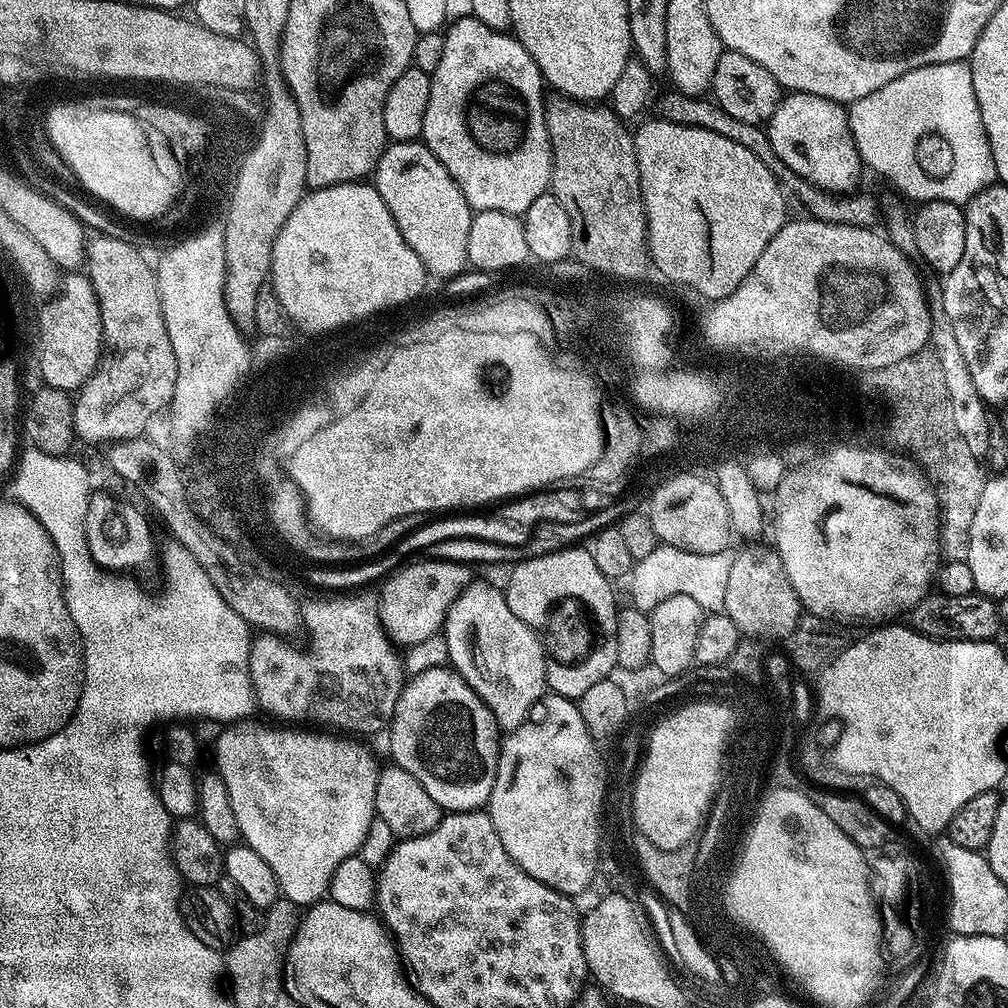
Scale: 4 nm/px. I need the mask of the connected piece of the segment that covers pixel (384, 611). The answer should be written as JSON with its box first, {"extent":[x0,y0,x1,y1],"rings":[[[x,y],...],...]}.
{"extent":[379,558,473,646],"rings":[[[421,558],[417,564],[405,563],[379,585],[380,621],[389,641],[396,646],[422,642],[443,629],[444,619],[462,590],[473,583],[473,569],[466,564]]]}

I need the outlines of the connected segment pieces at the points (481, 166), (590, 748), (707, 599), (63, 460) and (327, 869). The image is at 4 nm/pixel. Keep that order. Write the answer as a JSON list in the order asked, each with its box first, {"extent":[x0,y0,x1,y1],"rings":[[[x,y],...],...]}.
[{"extent":[422,14,552,216],"rings":[[[465,14],[461,20],[453,19],[447,25],[444,32],[444,49],[442,50],[442,62],[438,62],[438,70],[431,72],[432,85],[430,86],[430,102],[426,102],[426,118],[424,119],[424,134],[422,142],[446,166],[446,170],[454,178],[454,182],[462,190],[466,202],[476,212],[486,210],[498,210],[511,216],[520,216],[543,192],[549,191],[552,182],[552,143],[546,126],[546,85],[544,75],[538,70],[534,58],[516,40],[515,36],[507,31],[496,31],[477,20],[471,14]]]},{"extent":[486,694,606,898],"rings":[[[552,694],[547,697],[547,704],[548,713],[545,714],[544,720],[538,721],[537,724],[525,722],[503,737],[500,745],[500,757],[498,758],[498,770],[486,811],[488,817],[494,822],[494,830],[498,830],[498,838],[502,838],[502,846],[506,846],[506,854],[510,854],[510,858],[514,858],[517,866],[526,870],[526,874],[530,874],[530,878],[538,878],[538,882],[542,882],[548,888],[552,888],[564,896],[576,898],[579,897],[579,892],[586,891],[597,879],[596,873],[592,870],[592,864],[595,859],[597,808],[600,806],[601,787],[606,783],[604,760],[600,757],[599,750],[596,749],[599,748],[597,741],[593,740],[589,734],[586,722],[582,722],[580,705],[577,701],[570,700],[567,696]]]},{"extent":[630,543,733,614],"rings":[[[661,543],[654,554],[635,561],[630,573],[631,603],[648,614],[658,606],[658,602],[666,602],[666,598],[674,598],[674,594],[686,594],[686,598],[694,598],[694,602],[698,602],[705,613],[719,612],[725,603],[732,558],[733,553],[728,550],[714,554],[696,554]]]},{"extent":[12,452,90,552],"rings":[[[40,452],[26,454],[24,472],[16,468],[14,472],[15,481],[12,484],[13,490],[16,491],[15,499],[21,506],[28,508],[30,514],[34,514],[34,518],[38,518],[38,522],[42,522],[46,534],[50,534],[50,538],[58,552],[72,552],[74,542],[86,542],[84,519],[86,518],[88,497],[90,495],[88,472],[78,461],[67,460],[67,458],[68,456],[64,454],[46,454],[45,456],[40,456]]]},{"extent":[214,722,378,906],"rings":[[[236,722],[231,725],[230,730],[225,731],[222,737],[223,742],[215,745],[214,748],[217,764],[215,764],[215,767],[226,782],[226,790],[230,790],[230,806],[234,806],[234,818],[238,818],[243,843],[249,844],[254,851],[262,854],[266,866],[270,866],[270,870],[274,870],[274,878],[278,878],[278,886],[283,899],[294,902],[297,906],[311,906],[327,897],[330,878],[334,878],[334,870],[338,870],[338,865],[341,862],[346,862],[346,858],[357,855],[362,846],[362,838],[366,838],[366,830],[370,828],[370,822],[376,816],[374,790],[376,789],[376,777],[378,775],[378,760],[367,747],[364,749],[359,744],[359,742],[361,743],[359,739],[349,738],[344,734],[327,736],[324,733],[327,731],[324,730],[305,730],[300,726],[276,726],[280,728],[271,728],[268,724],[252,723]]]}]

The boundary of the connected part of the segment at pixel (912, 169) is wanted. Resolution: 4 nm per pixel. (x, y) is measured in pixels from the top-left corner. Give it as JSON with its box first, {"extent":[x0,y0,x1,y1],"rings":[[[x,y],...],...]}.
{"extent":[848,60,997,206],"rings":[[[959,60],[958,62],[931,64],[910,70],[906,74],[894,78],[894,82],[886,82],[886,86],[882,86],[882,90],[874,90],[874,94],[866,94],[866,98],[858,98],[854,101],[848,108],[848,121],[863,167],[865,169],[873,168],[882,179],[889,180],[908,200],[916,200],[915,202],[941,200],[964,206],[967,205],[968,201],[973,200],[979,192],[997,183],[994,154],[990,154],[990,142],[986,138],[986,130],[982,126],[982,114],[978,110],[978,98],[974,98],[971,63]]]}

